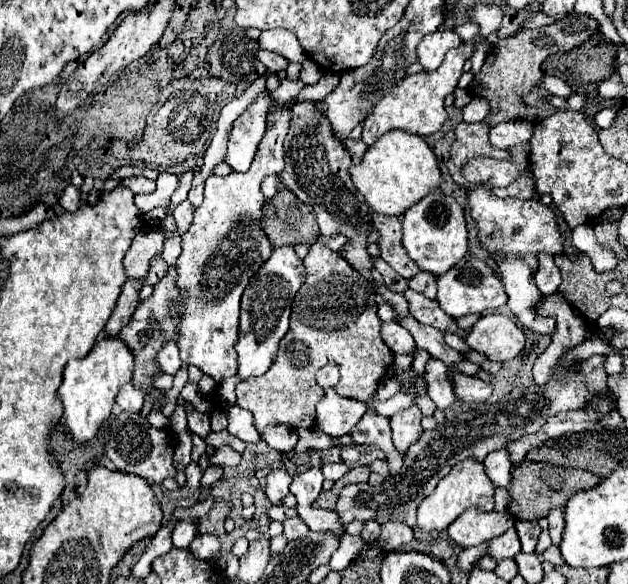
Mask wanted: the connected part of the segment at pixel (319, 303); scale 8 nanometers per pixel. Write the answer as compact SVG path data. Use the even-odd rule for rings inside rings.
M316 242L304 258L306 282L292 302L290 330L280 340L274 364L258 378L242 380L236 386L236 404L254 414L254 426L262 434L266 426L286 424L294 430L312 428L316 404L324 390L316 384L316 372L326 364L340 366L336 392L358 402L368 402L388 368L394 366L394 352L380 336L382 320L376 314L376 292L352 266L326 244Z

